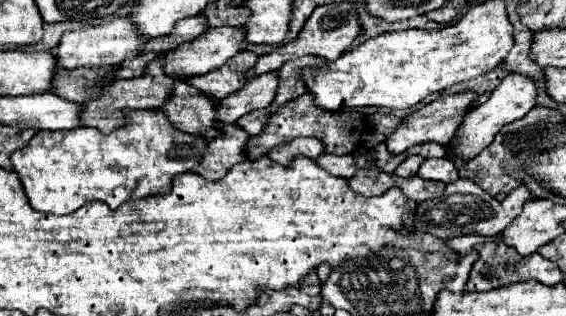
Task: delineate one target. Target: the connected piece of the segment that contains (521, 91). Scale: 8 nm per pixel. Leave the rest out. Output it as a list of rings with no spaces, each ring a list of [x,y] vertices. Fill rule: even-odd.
[[[509,74],[489,96],[489,100],[485,104],[481,104],[479,108],[471,110],[471,116],[467,116],[455,136],[455,140],[451,142],[455,152],[459,152],[459,156],[463,156],[465,160],[479,154],[483,148],[487,148],[493,142],[493,136],[511,120],[519,120],[523,118],[537,102],[537,82],[531,80],[531,76],[523,76],[523,74]]]

